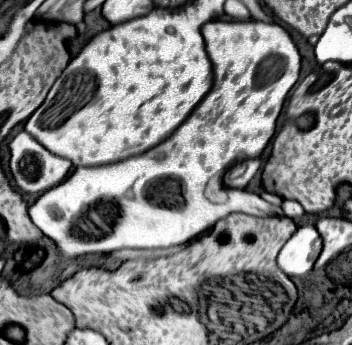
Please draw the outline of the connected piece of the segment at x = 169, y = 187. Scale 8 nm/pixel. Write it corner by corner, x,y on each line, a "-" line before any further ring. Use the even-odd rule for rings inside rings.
210,20
202,26
202,36
206,42
208,58
212,62
214,84
212,90
202,98
202,102
168,140
160,142
156,148
140,156
132,156
116,164
76,168
62,184
44,192
30,206
30,218
34,226
56,244
62,258
70,260
84,254
104,254
122,248
178,246
210,230
220,218
228,216
230,212
244,212
266,218
284,216
280,206
274,206
262,200
259,195
243,189
230,189
227,202
212,204
204,196
204,188
216,172
232,166
236,160
256,158
262,154
276,132
276,120
282,112
284,100
300,76
300,52
292,36
276,22
266,24
256,20
-
76,224
82,224
82,232
74,232

